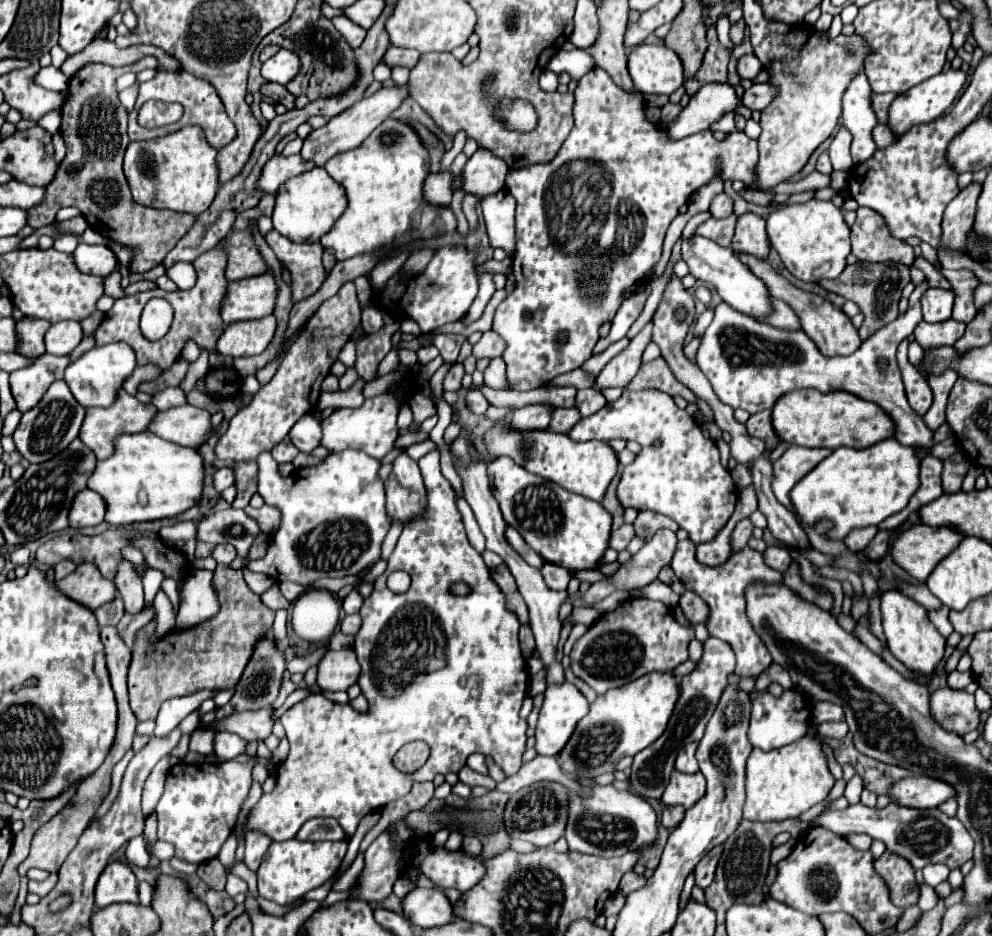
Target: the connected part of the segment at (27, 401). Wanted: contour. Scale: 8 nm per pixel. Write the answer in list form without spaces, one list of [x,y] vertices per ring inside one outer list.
[[[42,354],[30,366],[14,370],[10,374],[10,390],[18,404],[20,412],[26,412],[38,404],[44,396],[48,386],[58,378],[62,378],[70,358],[68,356],[54,356]]]

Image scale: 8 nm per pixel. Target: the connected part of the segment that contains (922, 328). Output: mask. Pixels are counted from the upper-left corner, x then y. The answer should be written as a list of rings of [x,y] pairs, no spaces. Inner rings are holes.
[[[952,318],[938,324],[920,322],[914,330],[914,338],[924,350],[934,350],[940,346],[954,346],[954,342],[962,338],[964,330],[966,330],[966,324]]]

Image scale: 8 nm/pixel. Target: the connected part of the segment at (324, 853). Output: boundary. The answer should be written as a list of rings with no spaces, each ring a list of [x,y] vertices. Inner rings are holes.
[[[294,838],[286,842],[272,842],[258,868],[260,896],[276,904],[282,904],[282,906],[302,898],[306,892],[322,886],[338,870],[346,850],[348,850],[346,840],[342,842],[302,842]]]

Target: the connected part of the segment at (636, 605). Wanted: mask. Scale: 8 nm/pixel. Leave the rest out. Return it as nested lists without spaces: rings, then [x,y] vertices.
[[[630,598],[616,610],[606,612],[580,636],[570,652],[570,668],[596,694],[624,686],[652,670],[672,672],[688,660],[688,644],[694,638],[692,626],[680,626],[668,606],[648,598]]]

